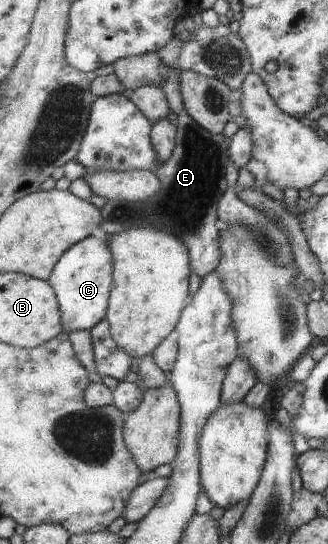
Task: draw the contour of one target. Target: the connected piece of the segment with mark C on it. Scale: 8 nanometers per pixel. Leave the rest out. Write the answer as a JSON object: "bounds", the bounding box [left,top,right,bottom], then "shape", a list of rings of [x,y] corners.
{"bounds":[49,237,114,333],"shape":[[[90,237],[76,243],[58,261],[50,277],[49,285],[56,293],[61,309],[62,329],[66,333],[92,331],[107,319],[110,291],[113,290],[114,257],[107,239]]]}

